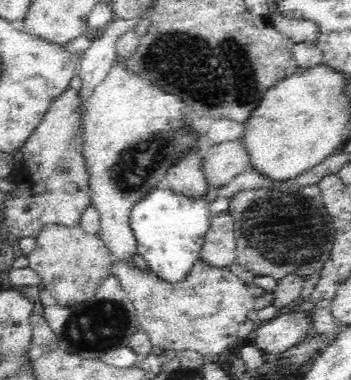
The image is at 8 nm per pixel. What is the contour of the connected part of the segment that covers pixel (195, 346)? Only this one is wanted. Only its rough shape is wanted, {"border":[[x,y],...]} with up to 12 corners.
{"border":[[199,260],[180,284],[114,264],[151,344],[220,354],[254,309]]}

